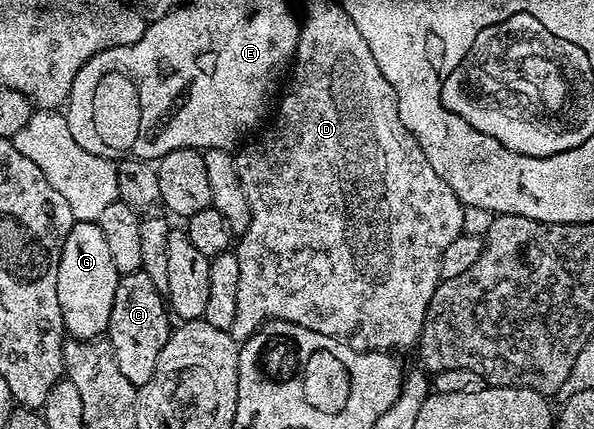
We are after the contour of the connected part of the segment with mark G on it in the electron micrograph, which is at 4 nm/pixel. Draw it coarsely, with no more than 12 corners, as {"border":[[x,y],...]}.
{"border":[[73,221],[58,304],[73,338],[110,324],[121,275],[96,222]]}

